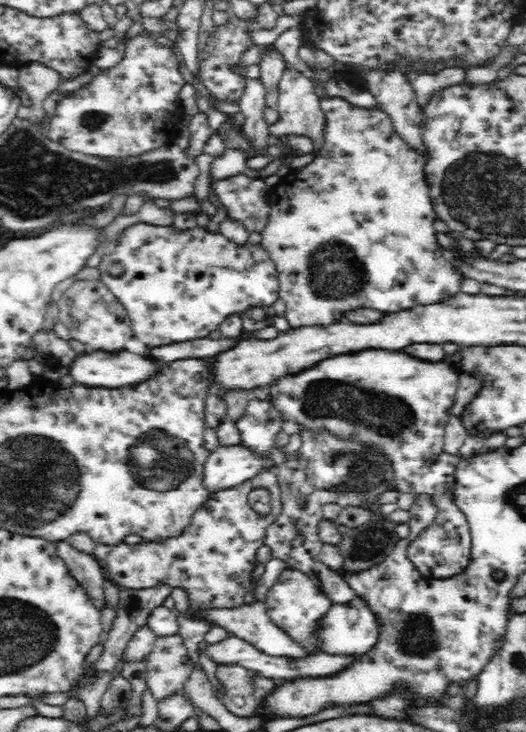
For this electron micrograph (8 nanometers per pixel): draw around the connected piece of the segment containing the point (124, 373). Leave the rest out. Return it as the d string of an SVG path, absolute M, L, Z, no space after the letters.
M89 350L76 356L69 364L68 373L81 385L120 388L143 381L154 368L156 361L129 351Z

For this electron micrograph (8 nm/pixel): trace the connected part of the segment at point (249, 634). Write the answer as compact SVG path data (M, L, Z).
M249 599L247 602L242 603L236 608L228 608L225 610L210 610L210 612L195 612L191 610L192 616L198 616L202 620L207 620L211 624L216 624L225 628L228 632L234 633L236 636L250 641L254 646L257 646L260 651L272 656L287 656L292 660L304 660L308 656L312 656L316 651L310 651L308 647L304 647L302 643L294 641L292 637L288 636L284 629L276 626L268 611L266 611L265 600L262 599Z

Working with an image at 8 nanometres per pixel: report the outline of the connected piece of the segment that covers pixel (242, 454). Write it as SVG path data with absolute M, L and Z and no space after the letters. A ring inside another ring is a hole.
M218 446L202 466L202 487L210 493L232 488L260 469L272 469L272 464L270 457L259 458L243 446Z

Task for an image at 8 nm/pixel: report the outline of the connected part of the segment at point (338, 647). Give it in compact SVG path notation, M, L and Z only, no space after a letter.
M359 597L349 603L332 603L330 608L317 620L317 627L311 632L317 652L336 656L356 656L368 652L378 638L375 616Z

